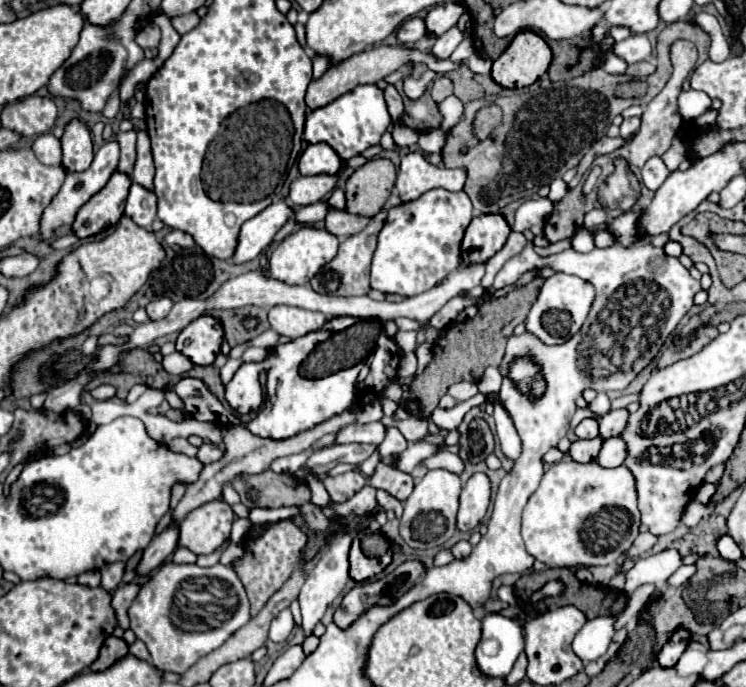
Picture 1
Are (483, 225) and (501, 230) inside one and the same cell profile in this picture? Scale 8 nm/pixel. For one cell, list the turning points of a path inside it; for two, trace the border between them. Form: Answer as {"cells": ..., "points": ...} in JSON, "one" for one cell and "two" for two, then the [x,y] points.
{"cells":"one","points":[[492,229]]}

